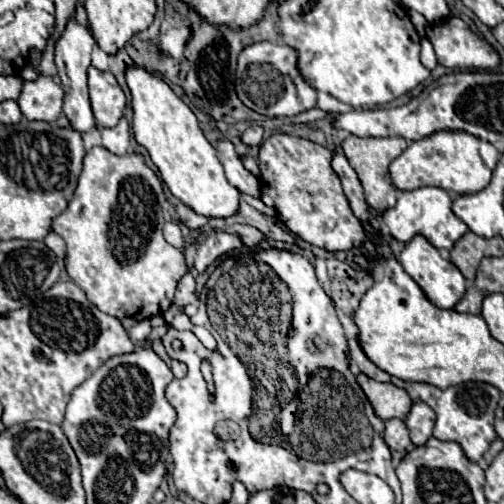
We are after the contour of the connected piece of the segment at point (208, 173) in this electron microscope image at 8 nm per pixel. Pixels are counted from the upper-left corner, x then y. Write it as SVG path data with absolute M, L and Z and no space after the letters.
M139 66L127 70L127 86L133 96L133 136L147 148L171 194L207 218L229 218L237 214L239 190L227 182L217 152L203 136L189 106L163 80Z

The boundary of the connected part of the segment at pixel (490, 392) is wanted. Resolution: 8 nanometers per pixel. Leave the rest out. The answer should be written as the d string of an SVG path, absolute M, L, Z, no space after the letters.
M393 378L391 384L403 388L413 402L425 402L429 408L433 408L433 412L437 414L433 436L441 442L457 442L471 462L479 462L489 450L489 444L497 438L493 428L493 412L497 408L501 392L495 386L485 382L467 382L459 386L449 386L447 390L439 390L421 382L403 384L397 378Z

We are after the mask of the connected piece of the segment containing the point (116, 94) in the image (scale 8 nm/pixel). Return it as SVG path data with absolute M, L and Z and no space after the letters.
M89 68L89 98L99 128L115 126L125 112L125 94L111 72Z

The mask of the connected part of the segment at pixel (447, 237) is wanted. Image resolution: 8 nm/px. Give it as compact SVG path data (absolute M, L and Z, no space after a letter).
M417 188L411 192L399 192L397 196L397 204L395 208L387 210L381 216L383 224L389 228L391 236L399 242L411 242L415 236L423 236L425 240L429 240L437 250L451 250L455 246L455 242L467 234L467 226L451 212L451 198L445 190L441 188Z

